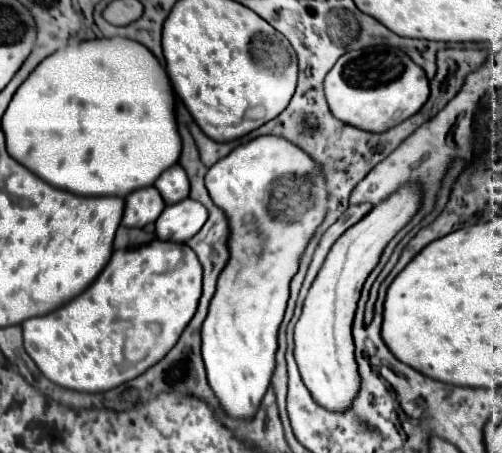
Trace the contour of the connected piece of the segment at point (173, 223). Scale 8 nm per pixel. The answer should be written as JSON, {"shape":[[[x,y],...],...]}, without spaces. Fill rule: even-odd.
{"shape":[[[183,199],[175,205],[167,205],[155,221],[157,237],[161,241],[185,243],[207,221],[207,209],[195,199]]]}

